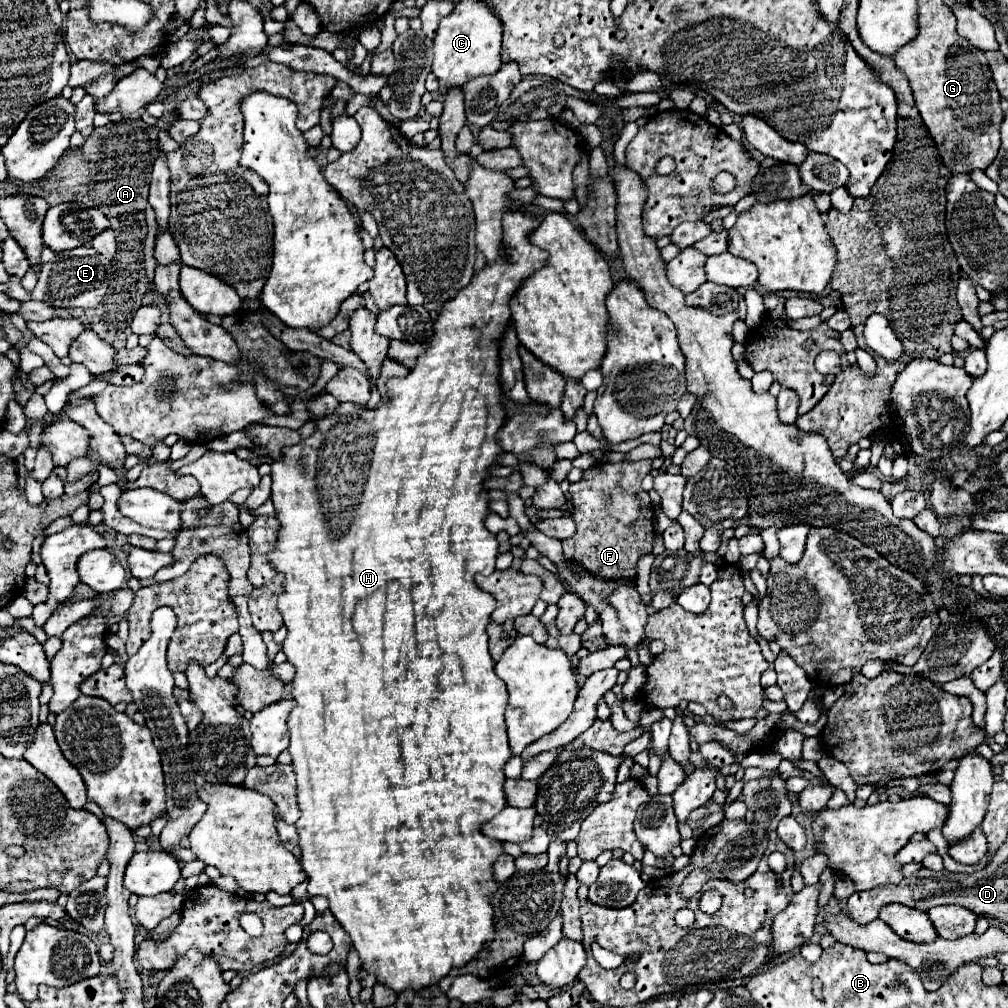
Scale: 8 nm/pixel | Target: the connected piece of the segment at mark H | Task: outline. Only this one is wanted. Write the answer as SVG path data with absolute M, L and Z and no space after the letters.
M521 210L505 212L501 258L475 272L471 284L459 290L457 296L441 308L431 340L427 342L427 350L419 354L417 364L405 378L391 378L387 382L387 398L381 398L373 410L341 402L333 414L317 420L315 432L307 440L283 448L283 456L271 464L271 500L275 504L281 532L277 532L275 548L267 554L267 560L279 574L285 576L283 594L277 600L277 608L289 630L287 638L283 640L283 652L287 662L295 668L291 694L297 706L289 716L289 754L293 758L293 772L297 776L297 804L301 810L297 830L303 854L301 866L309 876L307 892L313 896L327 896L333 916L351 936L351 942L359 952L363 970L375 972L379 982L393 988L395 992L401 992L407 986L421 990L439 982L449 974L451 968L461 968L473 960L483 944L495 936L493 908L489 900L497 886L493 878L493 862L499 854L503 854L503 844L483 836L479 826L489 822L507 806L503 792L503 764L511 758L511 748L507 742L505 724L507 688L493 672L495 662L489 656L489 638L485 632L497 602L491 594L483 592L475 584L473 576L491 574L499 554L499 542L495 534L485 528L489 504L487 488L483 486L483 482L491 478L491 466L499 464L497 458L505 454L497 442L497 432L507 418L501 404L503 392L499 342L511 322L511 298L527 280L527 276L535 274L547 264L549 254L529 242L529 234L539 224L541 218Z

